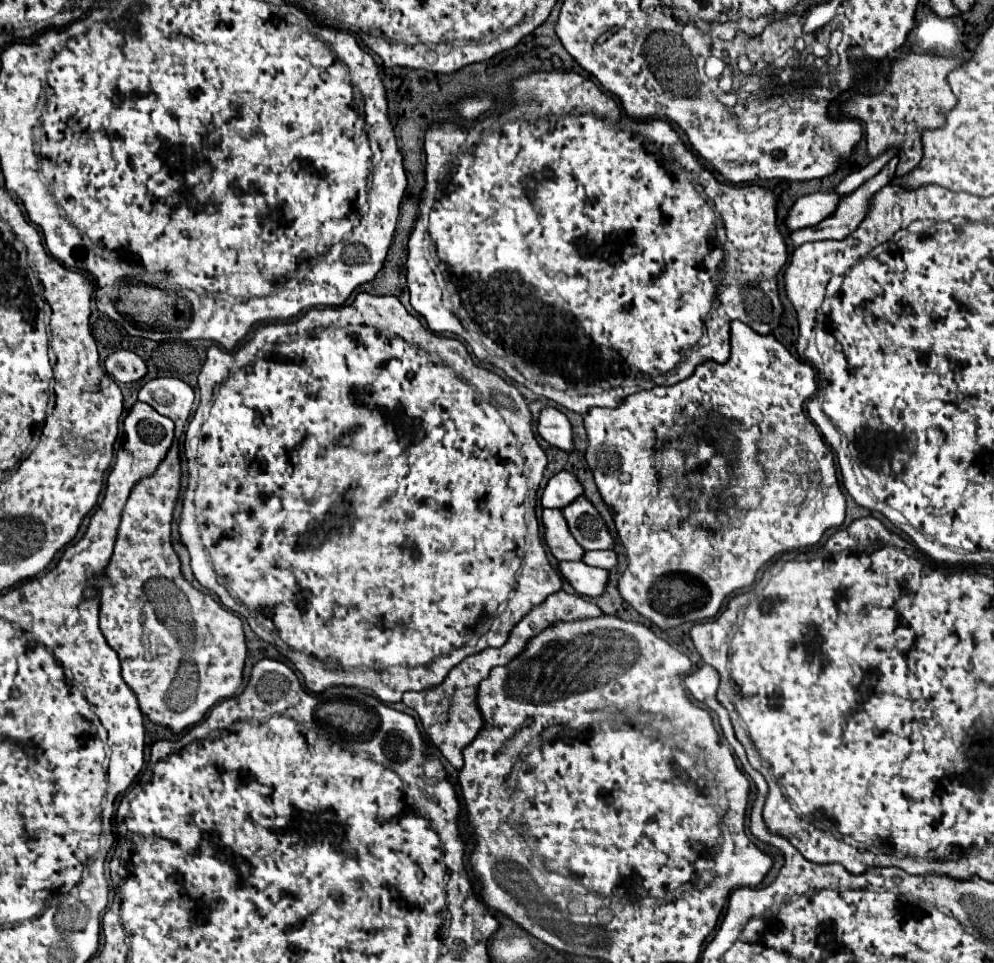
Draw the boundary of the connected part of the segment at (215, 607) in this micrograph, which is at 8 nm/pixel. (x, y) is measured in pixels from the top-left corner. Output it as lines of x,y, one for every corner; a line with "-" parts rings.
155,378
149,380
139,390
139,400
155,408
159,414
175,422
175,440
155,474
139,480
121,514
121,524
117,528
117,540
113,556
103,572
103,578
89,580
85,588
85,598
91,600
99,596
99,628
107,644
119,654
123,680
135,692
143,714
157,726
169,728
173,734
181,734
185,728
201,722
211,706
219,700
229,698
237,692
243,682
243,668
247,658
243,624
237,614
223,608
209,594
193,588
181,574
181,562
171,546
171,520
173,508
177,504
179,482
181,482
181,462
179,462
179,438
191,414
195,402
195,392
189,384
179,378

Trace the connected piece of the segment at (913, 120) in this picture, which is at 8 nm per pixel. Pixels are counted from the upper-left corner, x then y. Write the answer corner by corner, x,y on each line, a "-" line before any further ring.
907,54
897,60
891,68
889,84
879,94
855,96
853,100
841,106
851,118
863,122
867,154
877,158
887,148
899,148
899,166
897,176
909,172
921,162
921,132
925,128
933,130
941,126
943,112
955,106
955,96
945,80
951,68
961,66
963,62
957,58
943,58
935,54

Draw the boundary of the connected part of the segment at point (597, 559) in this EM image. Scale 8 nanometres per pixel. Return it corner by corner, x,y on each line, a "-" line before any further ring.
595,550
595,552
585,552
583,562
587,566
597,566
597,568
605,568
611,570
613,566
617,566
617,554
613,550

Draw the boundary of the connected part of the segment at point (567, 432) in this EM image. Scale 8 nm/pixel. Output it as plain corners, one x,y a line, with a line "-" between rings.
547,406
547,408
541,410
537,432
549,444
553,444
553,446
557,446
557,448
561,448
565,452
573,452
573,430
571,430
571,422
557,408
549,408

